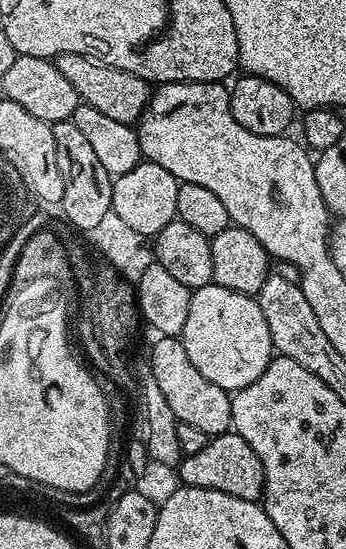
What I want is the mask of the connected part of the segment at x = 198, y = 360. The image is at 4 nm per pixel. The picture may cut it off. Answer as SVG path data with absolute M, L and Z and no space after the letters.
M214 283L192 292L181 340L193 367L209 383L217 383L217 387L228 391L249 387L273 356L269 327L265 315L261 315L258 300Z

